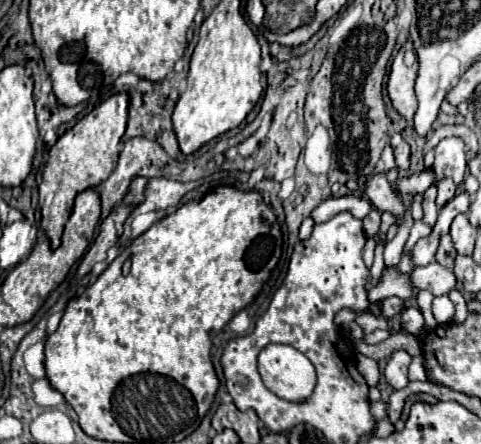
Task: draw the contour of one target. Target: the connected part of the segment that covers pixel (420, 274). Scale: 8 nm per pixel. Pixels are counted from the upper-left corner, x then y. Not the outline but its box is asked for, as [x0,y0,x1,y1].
[412,262,456,296]

